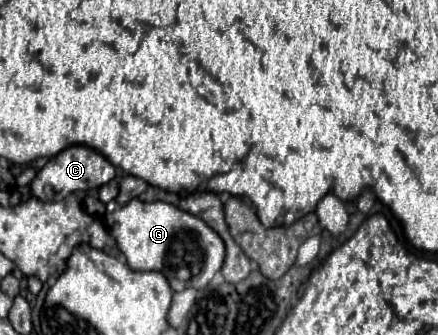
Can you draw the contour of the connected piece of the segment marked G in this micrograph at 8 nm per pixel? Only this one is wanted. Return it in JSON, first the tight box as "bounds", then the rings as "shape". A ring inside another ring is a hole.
{"bounds":[105,199,225,291],"shape":[[[133,199],[119,211],[107,213],[105,223],[115,223],[111,235],[127,257],[127,265],[135,271],[161,271],[167,275],[173,291],[183,291],[187,287],[203,289],[223,267],[225,245],[221,237],[203,219],[171,203],[143,203]]]}

